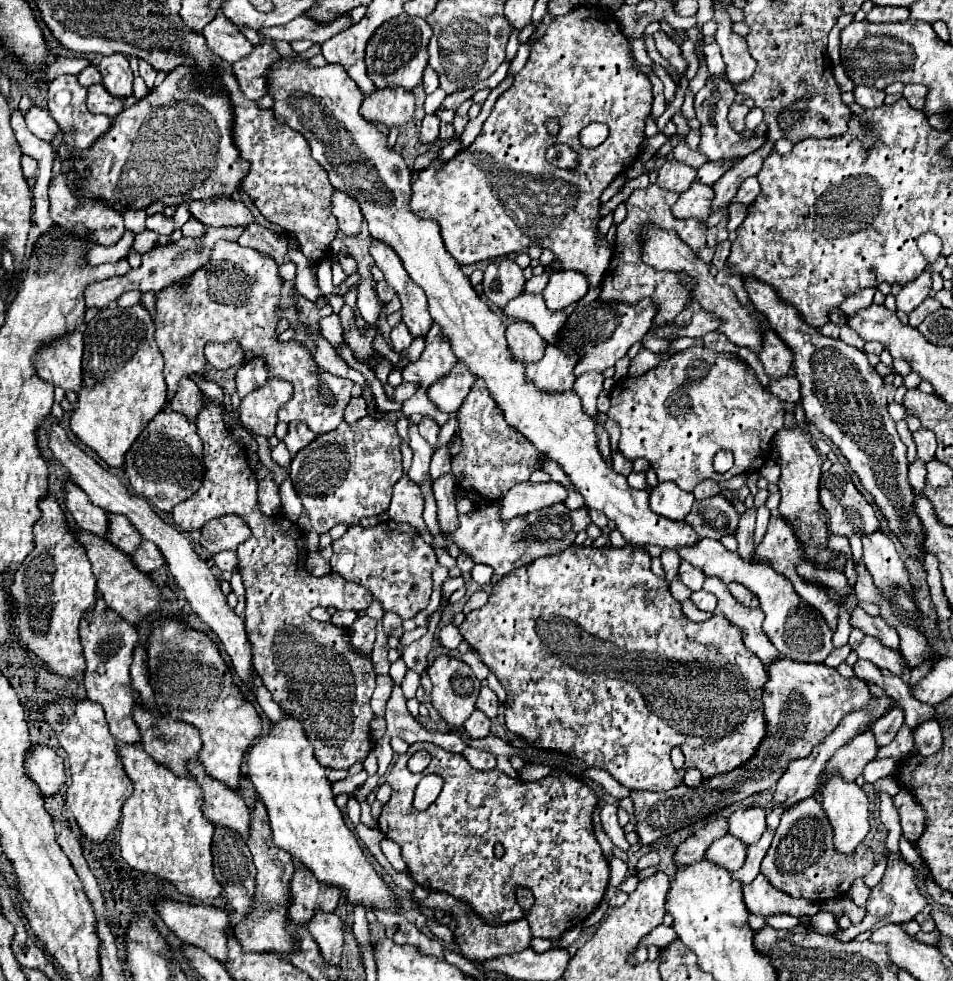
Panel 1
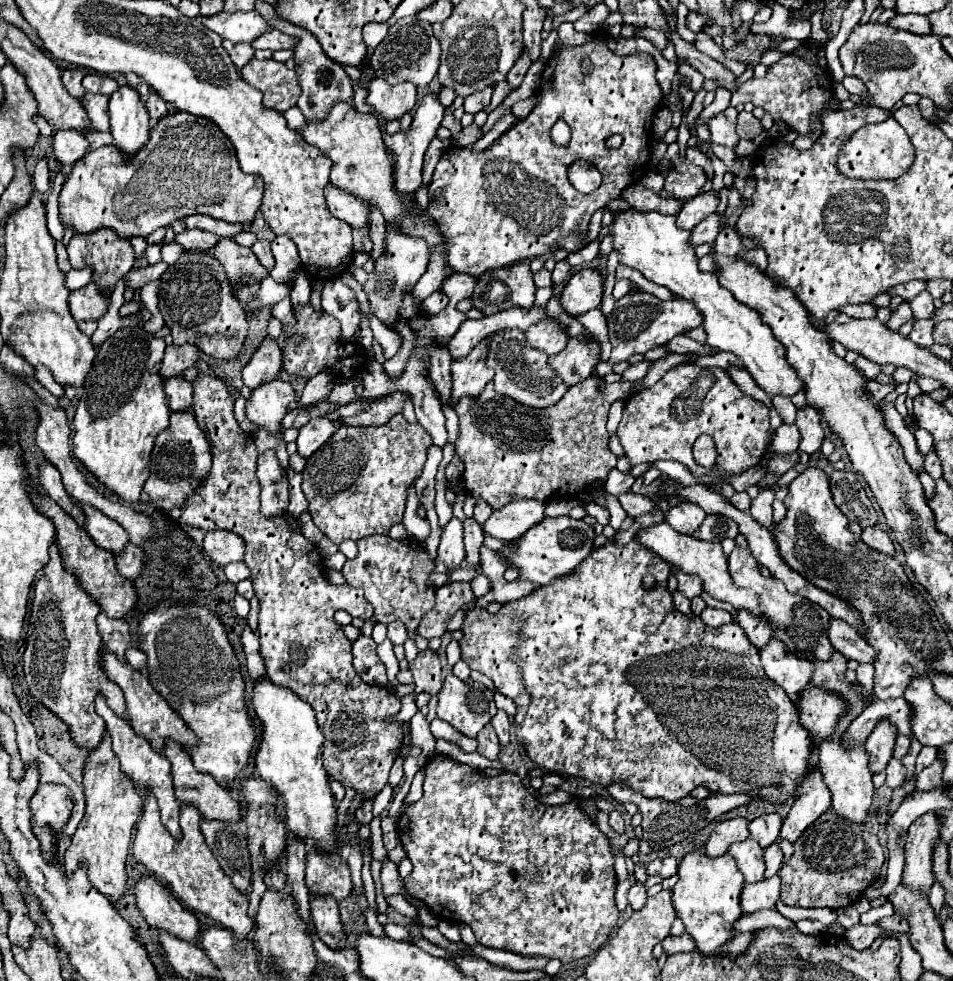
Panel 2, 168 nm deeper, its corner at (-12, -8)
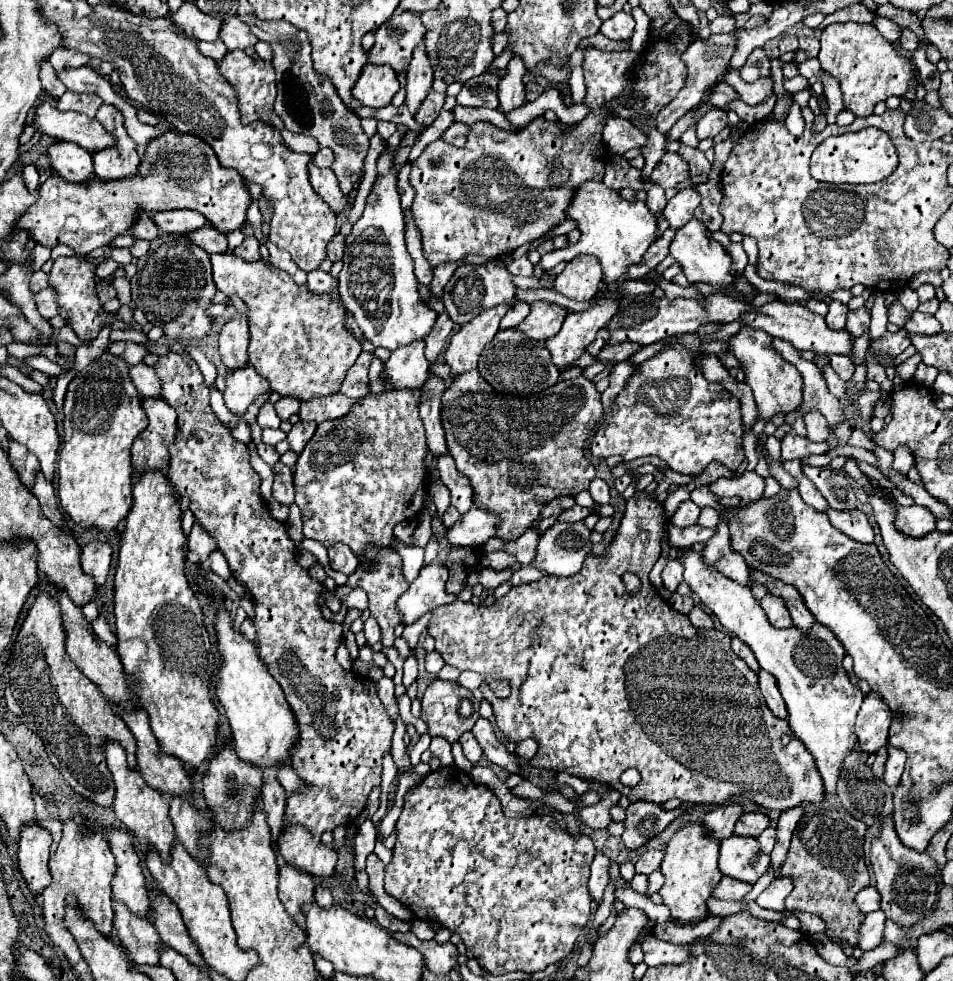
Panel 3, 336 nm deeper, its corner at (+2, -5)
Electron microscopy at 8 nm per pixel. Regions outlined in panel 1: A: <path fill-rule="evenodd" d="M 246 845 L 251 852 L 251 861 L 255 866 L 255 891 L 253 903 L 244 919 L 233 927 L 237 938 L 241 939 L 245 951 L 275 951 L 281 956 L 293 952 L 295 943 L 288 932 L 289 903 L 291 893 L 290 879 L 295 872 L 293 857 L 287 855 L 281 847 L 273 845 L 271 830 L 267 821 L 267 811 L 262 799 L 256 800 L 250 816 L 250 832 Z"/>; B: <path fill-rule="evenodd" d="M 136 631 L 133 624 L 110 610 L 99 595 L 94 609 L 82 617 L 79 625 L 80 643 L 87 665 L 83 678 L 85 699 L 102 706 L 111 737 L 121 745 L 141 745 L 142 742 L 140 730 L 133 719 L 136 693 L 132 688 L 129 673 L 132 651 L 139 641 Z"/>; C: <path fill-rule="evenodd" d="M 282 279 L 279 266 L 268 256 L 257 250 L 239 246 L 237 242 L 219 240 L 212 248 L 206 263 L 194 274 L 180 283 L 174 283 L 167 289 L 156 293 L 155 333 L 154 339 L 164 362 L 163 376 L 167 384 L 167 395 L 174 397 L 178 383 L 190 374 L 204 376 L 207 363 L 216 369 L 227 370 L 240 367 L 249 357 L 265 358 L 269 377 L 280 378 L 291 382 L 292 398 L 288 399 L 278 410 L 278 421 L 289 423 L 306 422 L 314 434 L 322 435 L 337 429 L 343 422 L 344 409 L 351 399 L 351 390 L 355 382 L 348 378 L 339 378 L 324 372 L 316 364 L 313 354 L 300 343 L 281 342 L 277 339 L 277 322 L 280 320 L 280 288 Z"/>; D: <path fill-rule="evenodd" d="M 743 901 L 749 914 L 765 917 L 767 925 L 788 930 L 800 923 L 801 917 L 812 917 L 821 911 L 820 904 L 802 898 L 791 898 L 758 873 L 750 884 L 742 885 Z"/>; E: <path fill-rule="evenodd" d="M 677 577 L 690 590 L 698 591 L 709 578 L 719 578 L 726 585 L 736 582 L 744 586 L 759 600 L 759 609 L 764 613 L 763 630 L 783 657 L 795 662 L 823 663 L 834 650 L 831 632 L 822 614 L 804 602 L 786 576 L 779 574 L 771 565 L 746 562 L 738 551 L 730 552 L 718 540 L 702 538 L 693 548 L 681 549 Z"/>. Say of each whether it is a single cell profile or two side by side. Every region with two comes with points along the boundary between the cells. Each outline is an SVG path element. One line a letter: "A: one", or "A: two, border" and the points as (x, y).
A: one
B: one
C: two, border (246, 357), (235, 339), (218, 342), (210, 341), (203, 348), (207, 362)
D: two, border (765, 917), (775, 913), (787, 913), (799, 919)
E: two, border (681, 560), (686, 559), (708, 578)

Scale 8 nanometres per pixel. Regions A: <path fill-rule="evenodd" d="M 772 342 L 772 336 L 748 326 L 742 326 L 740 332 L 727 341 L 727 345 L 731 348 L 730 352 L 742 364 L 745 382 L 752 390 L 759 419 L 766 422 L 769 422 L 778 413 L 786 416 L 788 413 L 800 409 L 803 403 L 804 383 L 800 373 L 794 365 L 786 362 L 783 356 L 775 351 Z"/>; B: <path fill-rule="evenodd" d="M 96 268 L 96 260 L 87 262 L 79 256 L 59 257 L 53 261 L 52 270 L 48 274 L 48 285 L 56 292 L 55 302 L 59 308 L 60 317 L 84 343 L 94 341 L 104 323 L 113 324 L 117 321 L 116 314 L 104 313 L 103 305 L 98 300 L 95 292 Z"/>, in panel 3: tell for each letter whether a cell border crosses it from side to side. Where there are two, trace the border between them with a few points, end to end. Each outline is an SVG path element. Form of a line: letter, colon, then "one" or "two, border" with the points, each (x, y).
A: one
B: one

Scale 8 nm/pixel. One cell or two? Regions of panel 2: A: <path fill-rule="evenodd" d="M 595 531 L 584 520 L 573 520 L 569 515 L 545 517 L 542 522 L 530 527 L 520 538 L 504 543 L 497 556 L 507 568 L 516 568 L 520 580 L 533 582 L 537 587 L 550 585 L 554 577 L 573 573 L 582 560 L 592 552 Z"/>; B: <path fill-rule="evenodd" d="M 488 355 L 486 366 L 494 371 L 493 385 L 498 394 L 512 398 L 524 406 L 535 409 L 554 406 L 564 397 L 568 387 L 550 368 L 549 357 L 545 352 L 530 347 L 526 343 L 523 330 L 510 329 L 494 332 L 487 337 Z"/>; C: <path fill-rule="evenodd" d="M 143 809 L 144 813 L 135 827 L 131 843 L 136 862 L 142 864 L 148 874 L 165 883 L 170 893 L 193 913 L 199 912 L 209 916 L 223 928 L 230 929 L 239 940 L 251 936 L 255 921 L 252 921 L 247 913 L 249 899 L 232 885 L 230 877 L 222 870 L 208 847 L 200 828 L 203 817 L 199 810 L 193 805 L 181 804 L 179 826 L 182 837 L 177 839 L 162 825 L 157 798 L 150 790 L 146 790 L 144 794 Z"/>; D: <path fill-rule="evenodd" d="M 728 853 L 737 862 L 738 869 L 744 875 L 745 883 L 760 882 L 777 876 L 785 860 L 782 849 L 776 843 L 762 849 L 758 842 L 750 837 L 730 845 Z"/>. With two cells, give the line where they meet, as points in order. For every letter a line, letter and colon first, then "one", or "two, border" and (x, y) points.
A: one
B: one
C: one
D: two, border (763, 849), (762, 858), (765, 878)

